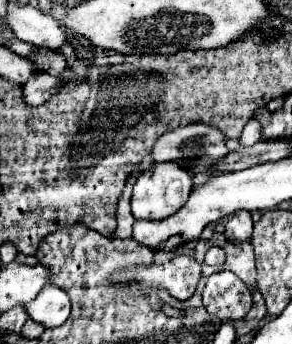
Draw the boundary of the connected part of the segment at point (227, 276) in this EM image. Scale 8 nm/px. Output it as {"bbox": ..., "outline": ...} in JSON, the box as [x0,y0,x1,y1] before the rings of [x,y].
{"bbox":[202,270,253,320],"outline":[[[227,270],[208,277],[202,301],[207,312],[221,320],[244,318],[253,305],[251,288]]]}

